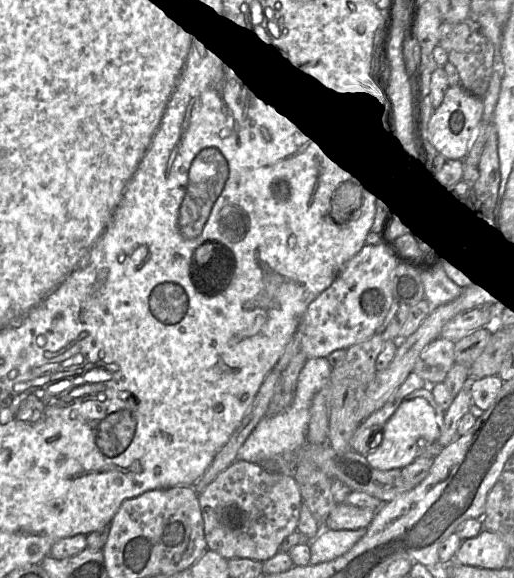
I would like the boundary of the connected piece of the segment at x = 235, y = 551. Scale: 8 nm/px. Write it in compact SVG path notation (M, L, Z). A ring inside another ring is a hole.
M235 461L198 494L204 522L207 549L226 560L249 558L264 562L279 552L282 541L297 529L302 496L299 486L289 472L278 472L247 461Z

